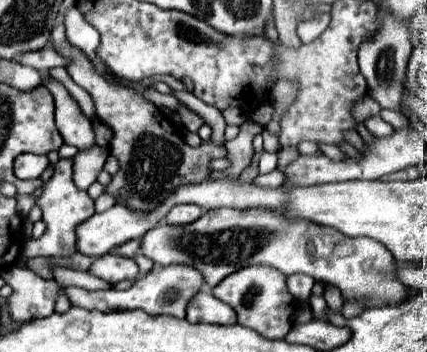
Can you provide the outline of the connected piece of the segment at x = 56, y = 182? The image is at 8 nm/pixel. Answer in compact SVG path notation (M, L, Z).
M59 159L55 165L53 177L43 185L43 193L37 199L37 205L43 211L43 223L45 223L45 233L39 239L29 239L23 245L21 255L25 257L69 257L77 251L77 237L75 237L75 225L83 223L89 219L95 209L93 209L93 199L87 195L87 191L81 191L73 183L73 159Z

